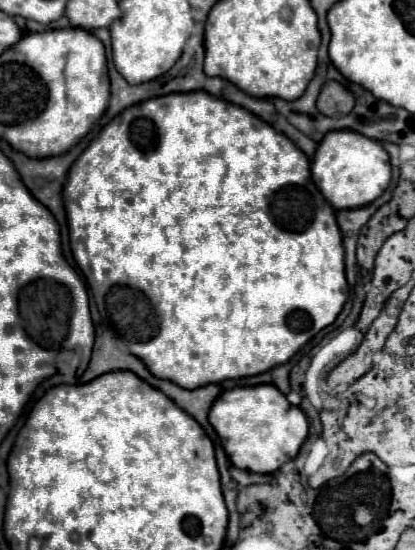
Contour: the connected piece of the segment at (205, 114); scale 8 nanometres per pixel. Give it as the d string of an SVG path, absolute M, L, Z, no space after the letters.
M206 92L168 94L160 96L158 100L134 104L118 114L80 154L64 186L64 204L70 224L70 246L100 312L106 314L118 338L124 342L130 354L138 356L146 364L152 376L170 380L188 390L230 378L256 376L274 366L286 364L306 342L310 342L322 328L330 326L336 320L348 298L344 246L334 208L320 196L316 186L310 186L312 182L308 164L308 156L298 150L298 146L290 138L278 134L270 124L244 110L242 106L210 96Z

